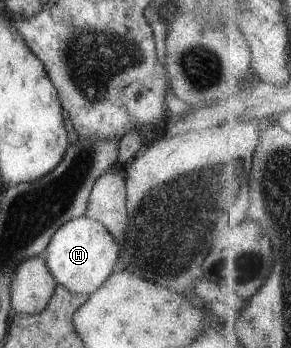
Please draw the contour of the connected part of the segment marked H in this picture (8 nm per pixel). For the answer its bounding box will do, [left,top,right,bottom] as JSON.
[43,216,120,296]

